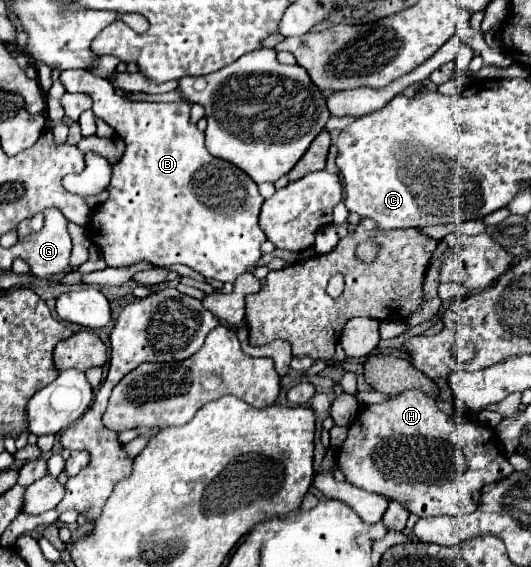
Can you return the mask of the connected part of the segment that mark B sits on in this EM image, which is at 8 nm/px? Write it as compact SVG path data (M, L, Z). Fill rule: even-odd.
M83 69L61 71L59 79L69 93L91 95L93 113L111 125L127 145L123 157L111 165L107 201L93 209L91 225L87 225L91 243L99 247L109 267L133 265L139 261L149 261L157 267L183 263L207 279L233 283L249 267L257 265L261 243L265 241L265 233L257 225L263 197L247 173L229 161L213 157L205 149L203 133L189 123L191 107L187 103L131 103L113 91L109 79Z

